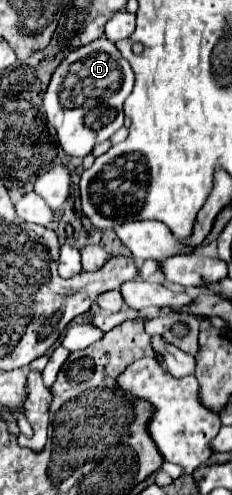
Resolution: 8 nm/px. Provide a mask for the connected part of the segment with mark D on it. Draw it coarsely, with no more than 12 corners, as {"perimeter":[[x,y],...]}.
{"perimeter":[[100,37],[70,51],[44,93],[66,155],[124,123],[134,73]]}

